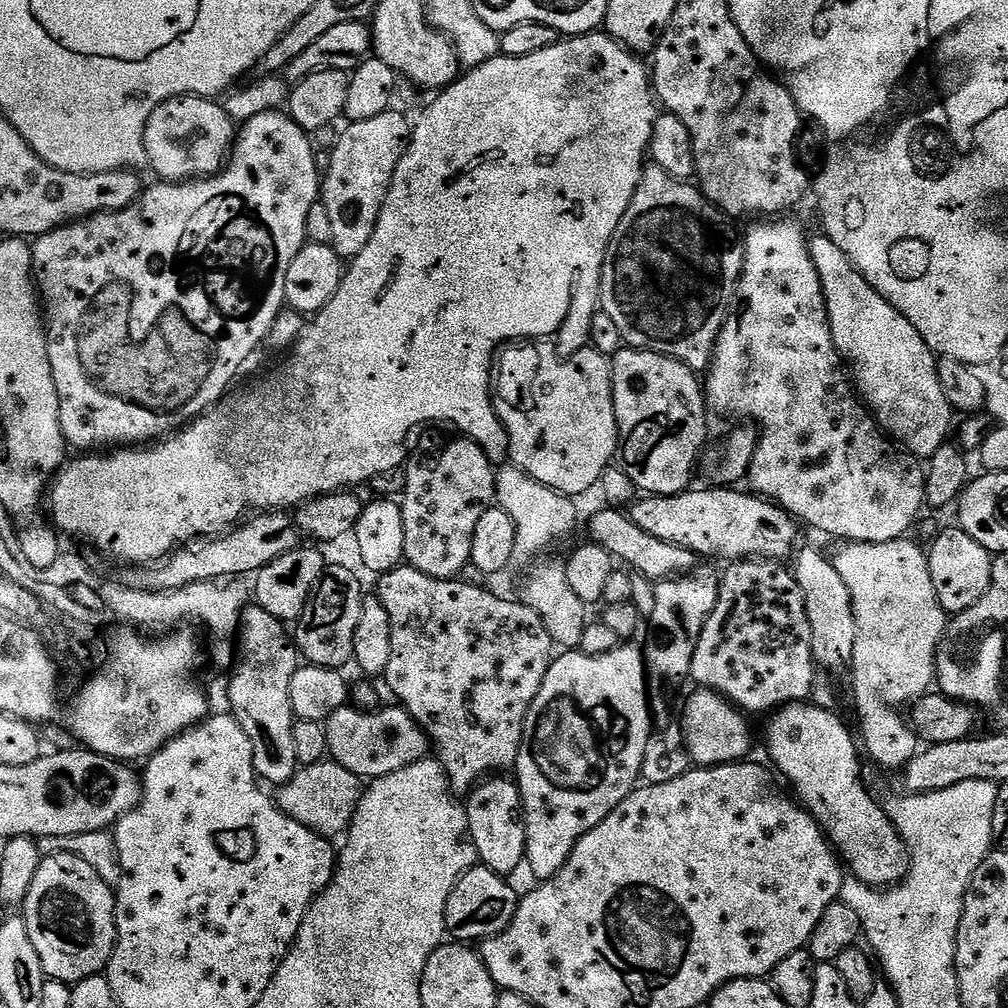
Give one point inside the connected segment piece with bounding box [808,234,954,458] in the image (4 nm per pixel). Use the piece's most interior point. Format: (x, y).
(892, 369)

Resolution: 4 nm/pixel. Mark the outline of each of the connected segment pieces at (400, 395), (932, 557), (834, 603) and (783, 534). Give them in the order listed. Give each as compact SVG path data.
M597 30L585 32L583 36L561 39L546 50L538 50L538 54L495 56L490 62L465 71L453 80L411 125L408 145L394 170L394 178L390 182L386 202L378 214L374 234L370 234L370 242L366 242L357 256L351 257L334 298L330 298L324 309L305 323L303 332L285 355L289 356L281 362L280 369L270 373L265 380L250 385L244 393L229 391L204 415L151 446L124 446L107 454L80 454L77 460L69 459L53 476L46 496L47 503L52 503L51 523L65 537L81 536L102 555L120 564L128 564L124 566L151 566L163 561L181 546L191 545L201 538L223 536L253 510L260 514L273 510L296 510L318 496L348 490L353 487L351 484L364 484L375 476L394 471L400 463L400 467L405 463L404 443L408 435L423 424L449 424L460 431L457 433L461 437L474 441L493 466L507 465L510 460L508 435L496 413L490 387L494 357L498 349L509 342L541 342L547 336L556 343L555 351L564 358L574 355L589 343L590 322L600 302L600 275L604 269L606 250L644 173L650 134L658 115L650 72L645 61L643 64L640 60L643 59L637 53L623 48L613 36Z
M959 526L945 527L940 536L931 543L926 553L931 581L934 584L934 594L937 595L942 610L947 614L970 610L970 606L977 604L986 594L986 590L990 590L993 553L988 552L986 546L978 546L978 542L974 542L974 538L970 538L970 534L966 534Z
M802 548L794 556L794 561L796 560L794 575L798 586L802 586L802 594L806 598L806 618L810 618L812 657L823 671L825 668L828 672L847 673L852 667L855 630L850 591L847 590L841 575L828 556L824 557L816 548Z
M704 486L701 492L689 490L677 496L645 495L631 505L630 515L646 534L654 534L654 538L674 546L689 548L701 557L720 555L728 562L753 558L787 561L787 556L789 559L797 547L797 521L783 508L759 495L736 491L740 490L728 486Z

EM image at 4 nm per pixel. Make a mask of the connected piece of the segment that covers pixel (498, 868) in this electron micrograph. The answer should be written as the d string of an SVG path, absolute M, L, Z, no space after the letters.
M504 776L485 779L469 793L464 805L468 832L475 844L477 859L481 865L505 878L519 866L521 868L527 855L527 848L519 785L513 779Z

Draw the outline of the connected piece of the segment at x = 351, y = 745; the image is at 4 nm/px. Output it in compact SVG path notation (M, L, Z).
M345 706L334 710L334 714L330 714L327 720L323 721L326 742L328 743L328 756L361 778L375 778L394 774L394 770L402 770L402 766L410 766L415 760L423 760L430 752L428 735L418 727L406 709L393 706L393 708L384 708L381 712L378 711Z

